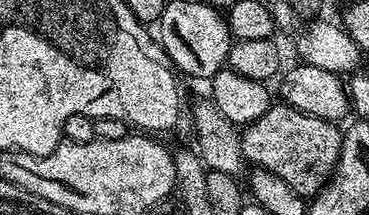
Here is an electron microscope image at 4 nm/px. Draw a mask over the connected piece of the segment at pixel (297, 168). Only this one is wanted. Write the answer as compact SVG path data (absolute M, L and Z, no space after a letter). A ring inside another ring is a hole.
M273 103L262 117L255 119L240 130L240 138L242 155L250 166L271 171L271 175L279 175L279 179L283 179L283 183L295 187L295 191L300 197L312 199L328 184L338 165L342 132L334 122L327 119L305 114L284 103L278 103L278 105Z

